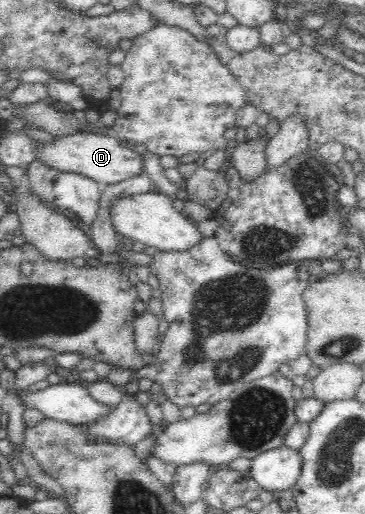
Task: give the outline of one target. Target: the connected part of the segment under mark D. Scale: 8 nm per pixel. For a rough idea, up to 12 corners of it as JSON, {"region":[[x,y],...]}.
{"region":[[72,134],[40,158],[110,185],[147,176],[140,149]]}

